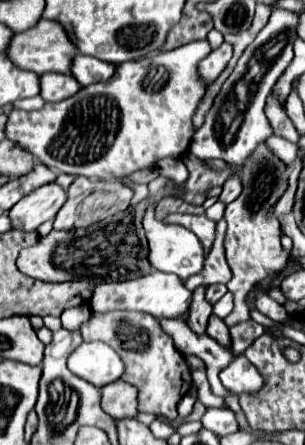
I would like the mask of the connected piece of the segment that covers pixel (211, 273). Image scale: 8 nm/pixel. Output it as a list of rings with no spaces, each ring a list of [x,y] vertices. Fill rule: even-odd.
[[[224,218],[216,223],[216,237],[213,241],[212,249],[205,259],[203,271],[199,275],[187,278],[184,283],[188,289],[197,289],[201,285],[211,285],[211,283],[227,283],[231,279],[231,269],[225,256],[224,239],[227,224]]]

